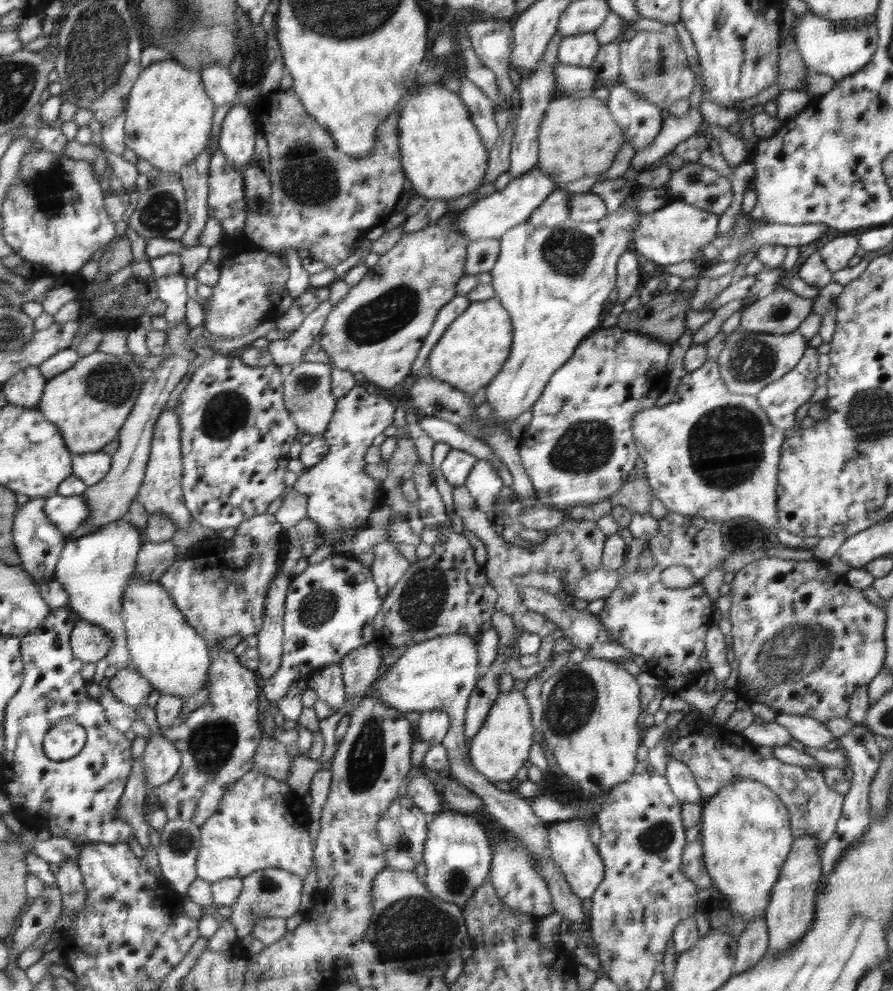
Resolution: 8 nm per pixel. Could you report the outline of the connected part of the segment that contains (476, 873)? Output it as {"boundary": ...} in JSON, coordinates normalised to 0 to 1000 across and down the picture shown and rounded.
{"boundary":[[[498,815],[495,819],[482,825],[478,832],[474,869],[477,873],[477,883],[473,886],[476,895],[493,908],[520,916],[522,909],[530,905],[531,899],[548,886],[552,865],[551,856],[544,843],[545,837],[530,822],[514,818],[506,819]]]}

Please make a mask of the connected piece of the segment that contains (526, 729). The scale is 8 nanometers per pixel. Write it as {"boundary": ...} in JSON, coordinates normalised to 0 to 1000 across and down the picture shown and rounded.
{"boundary":[[[585,697],[560,699],[538,738],[524,750],[525,764],[531,775],[549,789],[571,789],[578,779],[592,767],[594,754],[598,751],[595,714]]]}

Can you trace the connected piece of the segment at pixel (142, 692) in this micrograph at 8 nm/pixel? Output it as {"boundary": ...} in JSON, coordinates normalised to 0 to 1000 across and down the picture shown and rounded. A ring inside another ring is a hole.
{"boundary":[[[148,672],[134,675],[123,688],[127,701],[140,706],[148,714],[157,714],[163,710],[168,690]]]}

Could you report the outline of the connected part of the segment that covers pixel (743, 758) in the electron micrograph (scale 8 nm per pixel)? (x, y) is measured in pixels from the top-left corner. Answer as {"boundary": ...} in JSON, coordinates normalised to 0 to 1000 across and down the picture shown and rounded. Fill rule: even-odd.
{"boundary":[[[777,738],[748,757],[749,765],[758,765],[775,779],[785,799],[786,807],[800,803],[809,794],[824,786],[842,786],[868,799],[884,819],[886,839],[891,845],[905,841],[915,848],[917,859],[934,842],[942,822],[946,803],[929,796],[923,788],[922,776],[880,771],[869,764],[856,765],[848,760],[848,753],[835,747],[833,753],[824,753],[809,743],[791,743]]]}

